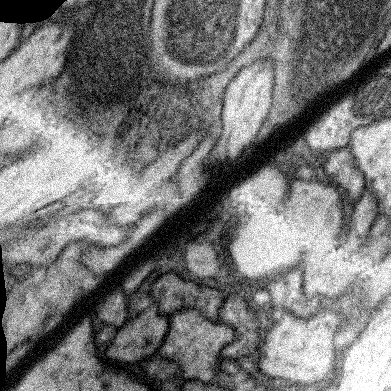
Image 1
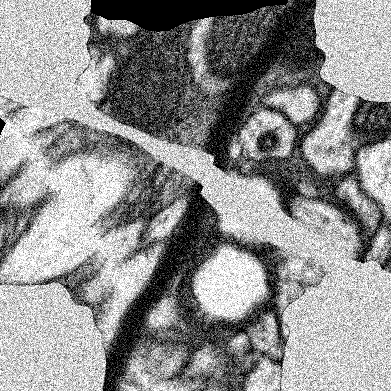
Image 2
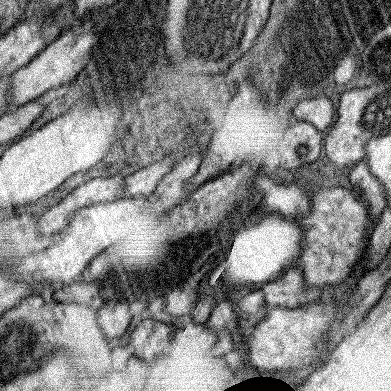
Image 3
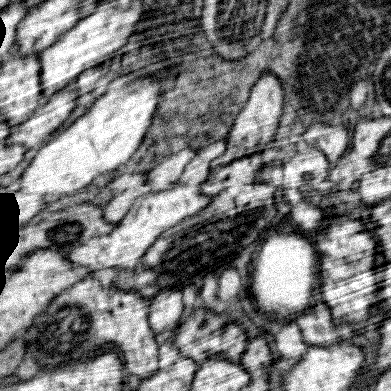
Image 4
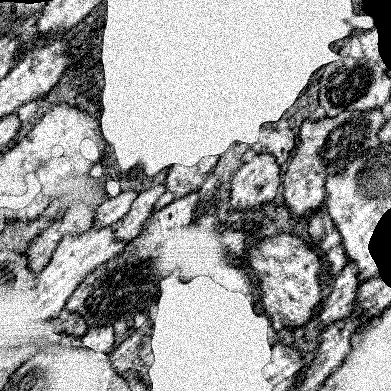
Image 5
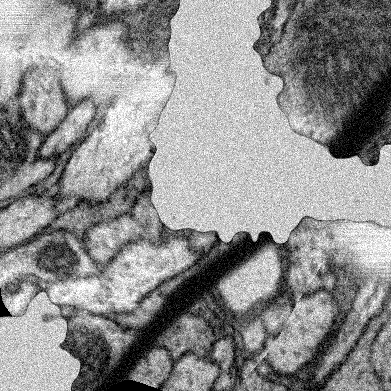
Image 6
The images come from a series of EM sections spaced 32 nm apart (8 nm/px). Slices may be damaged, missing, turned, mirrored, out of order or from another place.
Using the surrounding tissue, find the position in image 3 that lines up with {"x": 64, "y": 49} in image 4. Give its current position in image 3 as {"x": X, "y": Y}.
{"x": 37, "y": 69}

